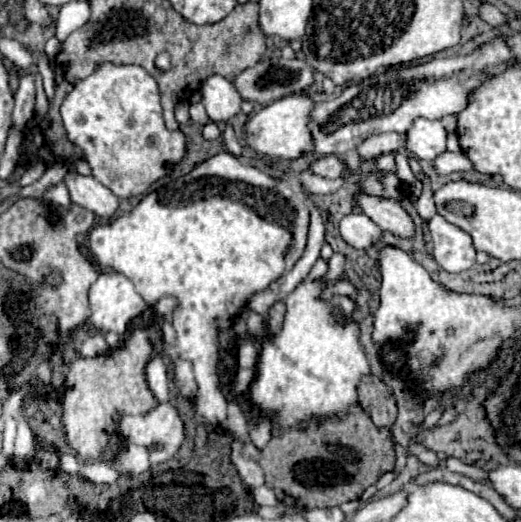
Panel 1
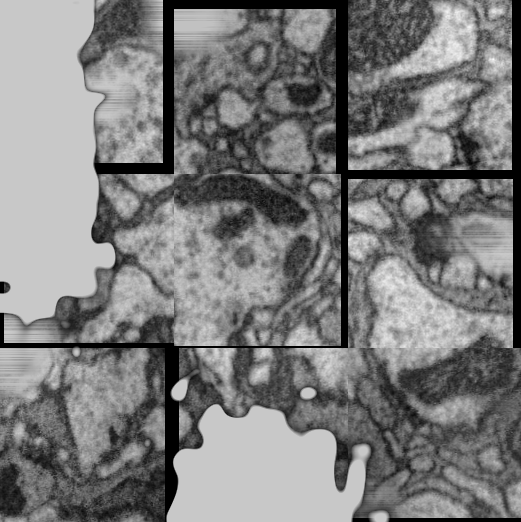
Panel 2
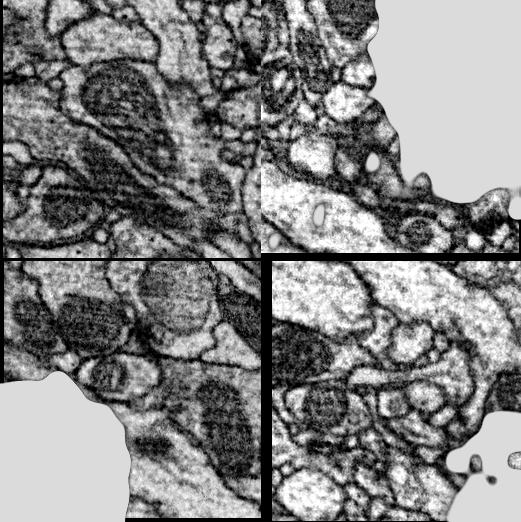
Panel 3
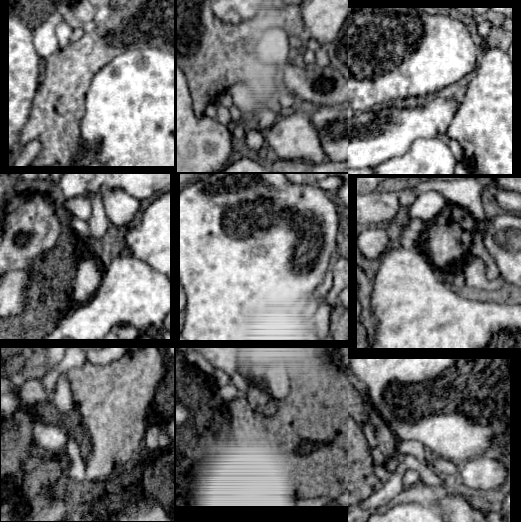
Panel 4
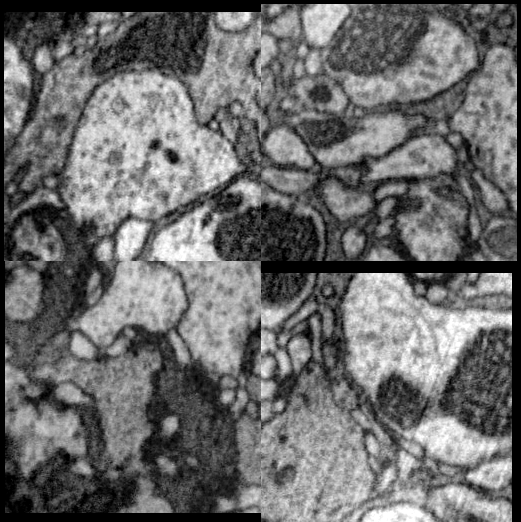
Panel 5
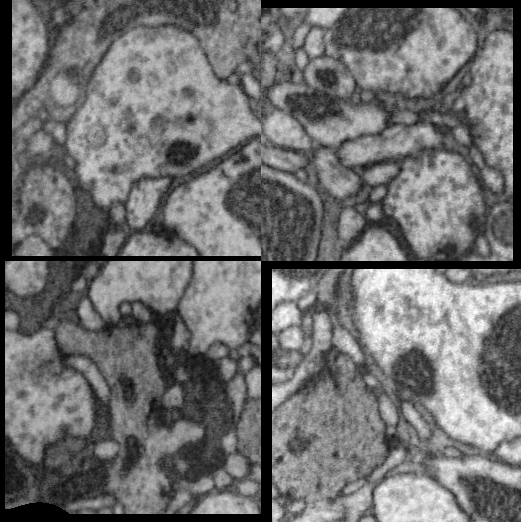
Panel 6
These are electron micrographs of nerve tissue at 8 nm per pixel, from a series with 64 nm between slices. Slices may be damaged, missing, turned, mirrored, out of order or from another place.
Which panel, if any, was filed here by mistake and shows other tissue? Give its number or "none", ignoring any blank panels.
3

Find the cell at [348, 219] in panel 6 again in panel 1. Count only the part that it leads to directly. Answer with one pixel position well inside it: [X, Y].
[357, 230]

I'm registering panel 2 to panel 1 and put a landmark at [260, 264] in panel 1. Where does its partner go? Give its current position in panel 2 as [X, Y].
[267, 268]

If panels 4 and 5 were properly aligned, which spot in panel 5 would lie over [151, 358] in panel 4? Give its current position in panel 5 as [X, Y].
[154, 351]

